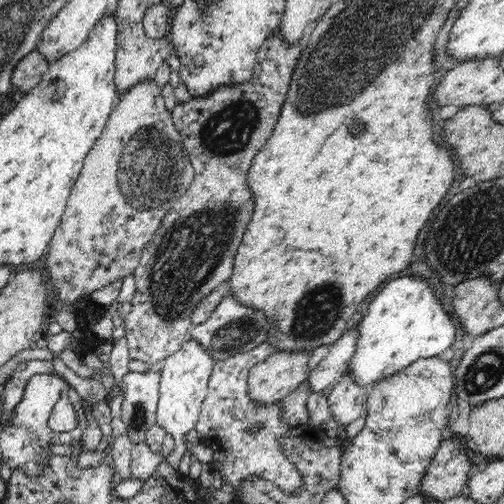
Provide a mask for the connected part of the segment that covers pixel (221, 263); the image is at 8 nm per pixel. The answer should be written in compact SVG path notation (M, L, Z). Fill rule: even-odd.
M280 30L271 31L256 55L256 66L250 80L243 83L226 83L203 95L180 101L171 109L171 119L183 136L182 142L190 152L194 167L194 182L182 198L164 215L154 238L145 246L142 260L136 267L135 297L132 311L121 316L119 322L126 328L130 359L138 359L148 365L159 365L182 348L187 332L192 326L194 308L215 291L222 282L234 274L236 254L244 240L244 234L254 216L254 191L248 185L248 170L254 157L270 138L286 102L290 82L302 54L300 41L286 41Z

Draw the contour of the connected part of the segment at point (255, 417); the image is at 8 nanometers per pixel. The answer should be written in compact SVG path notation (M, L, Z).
M270 341L257 348L240 353L226 360L217 360L207 398L203 400L196 432L202 436L200 442L212 449L213 458L209 465L230 487L240 491L242 482L251 478L264 478L276 483L285 493L298 491L302 477L293 462L286 456L282 438L293 427L284 420L284 404L278 399L274 403L260 403L249 394L248 376L251 369L268 359L276 351Z

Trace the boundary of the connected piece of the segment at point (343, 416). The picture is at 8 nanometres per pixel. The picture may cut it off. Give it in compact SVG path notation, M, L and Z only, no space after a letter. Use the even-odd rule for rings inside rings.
M346 372L329 394L332 416L338 419L342 427L349 425L366 413L368 396L369 387L361 386L351 372Z

